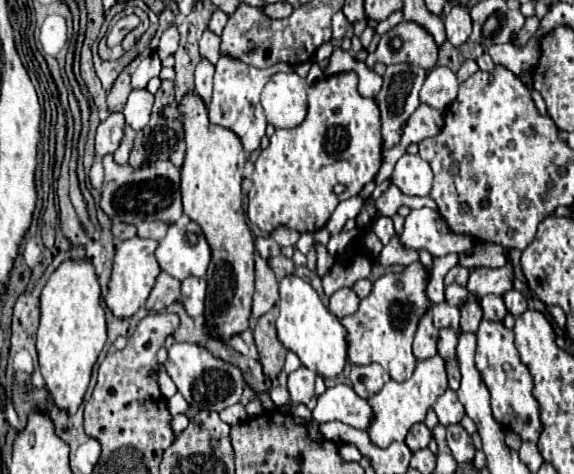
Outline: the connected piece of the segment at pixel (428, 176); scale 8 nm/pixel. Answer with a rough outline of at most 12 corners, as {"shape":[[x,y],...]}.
{"shape":[[403,154],[393,184],[409,196],[427,196],[433,184],[429,164]]}

